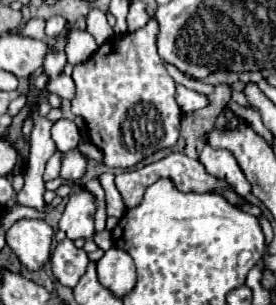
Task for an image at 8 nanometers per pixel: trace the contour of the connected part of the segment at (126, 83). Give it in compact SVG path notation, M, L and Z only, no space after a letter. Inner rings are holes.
M151 18L145 28L129 32L125 36L113 36L109 42L97 48L97 52L75 66L75 98L71 100L71 112L81 116L87 124L89 140L103 152L103 162L109 168L133 168L143 158L157 150L171 148L179 138L179 106L175 102L175 82L163 68L163 60L155 46L157 22Z

